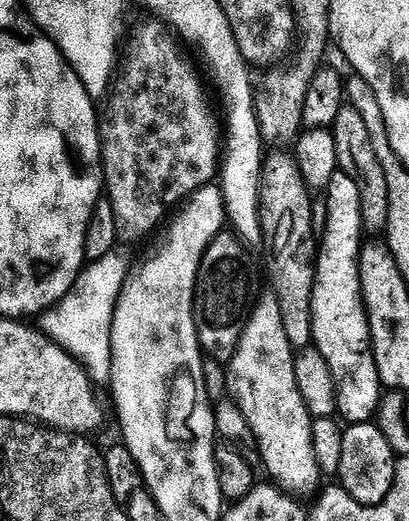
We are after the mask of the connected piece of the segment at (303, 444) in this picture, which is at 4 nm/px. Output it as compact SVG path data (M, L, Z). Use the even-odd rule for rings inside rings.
M268 300L260 307L253 309L248 315L248 323L244 334L240 338L238 348L234 352L232 361L227 363L228 390L232 401L241 410L242 416L249 422L250 428L256 437L256 447L259 457L264 457L264 466L273 483L285 494L296 500L308 500L313 496L308 490L316 494L312 486L318 490L322 486L322 473L318 460L314 454L314 440L312 439L313 417L302 400L302 392L298 392L298 380L294 380L294 360L296 354L294 347L286 336L286 328L282 328L282 312L280 305L275 300ZM296 482L308 482L308 490L300 486L296 490Z

